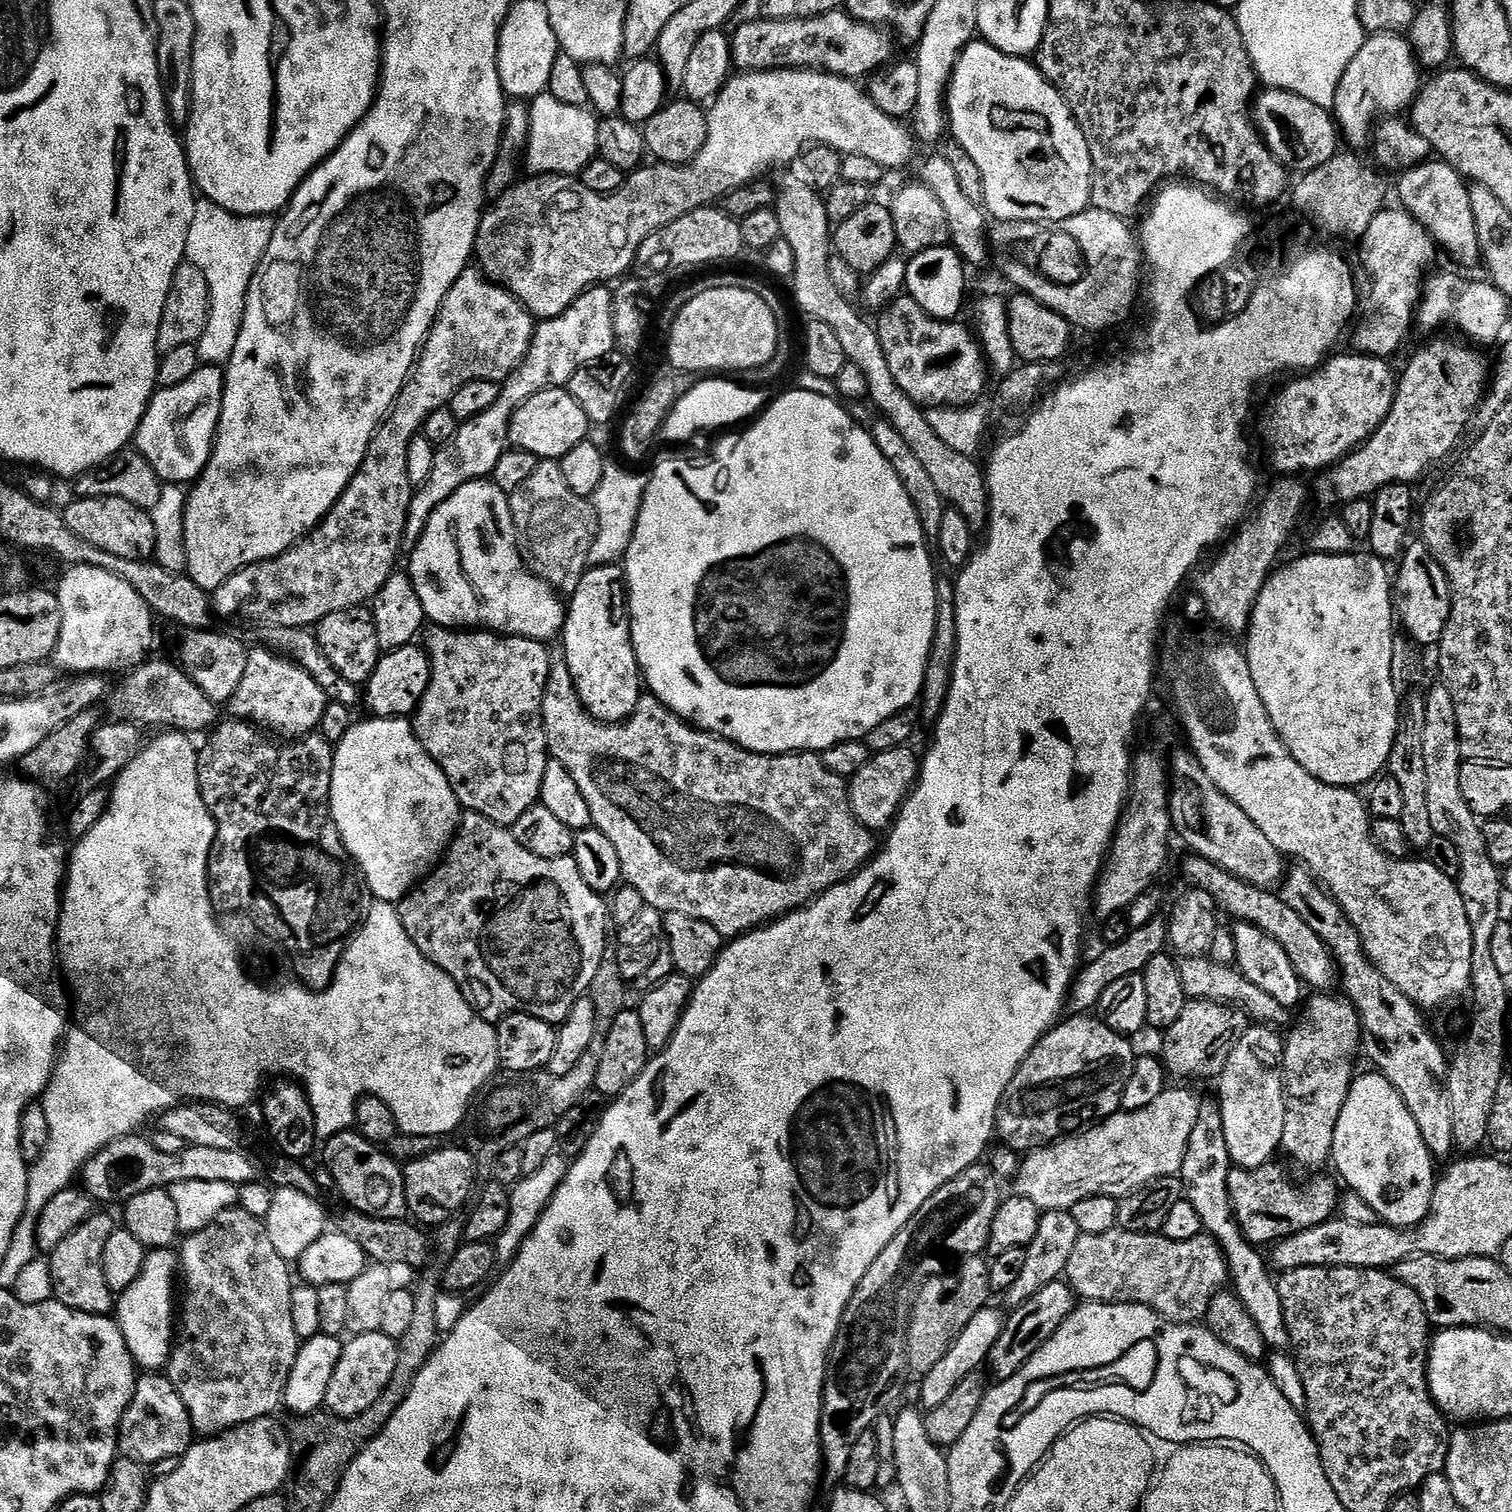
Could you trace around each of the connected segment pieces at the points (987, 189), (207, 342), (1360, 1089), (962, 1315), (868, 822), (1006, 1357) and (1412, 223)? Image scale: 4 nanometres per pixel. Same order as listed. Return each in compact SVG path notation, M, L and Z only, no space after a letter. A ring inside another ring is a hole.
M977 38L966 45L961 52L958 62L952 71L952 79L946 89L946 124L950 129L951 139L970 154L974 166L978 166L978 174L984 183L983 207L989 217L993 216L996 222L1030 222L1034 226L1044 226L1049 222L1074 218L1078 214L1088 211L1092 202L1092 163L1090 162L1090 146L1080 129L1080 123L1074 118L1070 106L1064 100L1064 95L1046 79L1039 68L1031 59L1018 56L1007 56L1002 50L998 50L993 44Z
M209 200L196 201L194 222L190 222L190 234L186 238L186 260L206 274L206 286L210 286L210 318L195 343L205 365L227 365L234 354L242 330L248 287L270 246L273 227L272 216L236 216Z
M1369 1070L1365 1076L1357 1075L1353 1079L1346 1106L1342 1106L1338 1114L1330 1160L1333 1165L1336 1163L1336 1168L1340 1171L1339 1179L1344 1179L1351 1191L1366 1198L1366 1202L1374 1206L1383 1223L1393 1224L1395 1228L1414 1228L1428 1216L1432 1191L1436 1189L1438 1179L1437 1173L1432 1173L1434 1157L1429 1154L1426 1142L1422 1142L1418 1122L1414 1122L1406 1102L1393 1084L1379 1072Z
M983 1255L969 1256L955 1269L956 1276L935 1276L920 1287L920 1293L912 1307L908 1346L908 1367L913 1373L917 1372L917 1377L922 1378L927 1372L934 1370L934 1366L938 1366L938 1362L946 1358L946 1350L950 1350L958 1334L966 1330L966 1322L970 1322L970 1318L978 1314L978 1310L989 1307L992 1276L988 1273L987 1262L989 1263Z
M905 746L869 755L866 766L862 766L862 770L858 770L858 774L848 780L850 810L854 818L858 818L858 822L862 822L862 826L866 826L873 834L879 834L880 831L883 833L891 825L908 793L916 786L916 777L920 775L920 760L912 750Z
M1063 1279L1050 1282L1050 1286L1042 1286L1034 1298L1022 1302L1022 1306L1011 1309L1007 1313L1002 1334L998 1334L998 1342L994 1342L994 1350L990 1350L986 1361L987 1371L992 1371L991 1379L999 1382L1014 1378L1018 1370L1022 1370L1025 1362L1044 1345L1049 1338L1066 1322L1072 1309L1077 1307L1078 1297Z
M1399 206L1385 207L1377 214L1358 244L1360 260L1372 287L1372 313L1359 321L1355 351L1365 356L1392 358L1411 334L1412 324L1414 328L1422 289L1430 272L1428 267L1436 260L1438 245L1428 230Z

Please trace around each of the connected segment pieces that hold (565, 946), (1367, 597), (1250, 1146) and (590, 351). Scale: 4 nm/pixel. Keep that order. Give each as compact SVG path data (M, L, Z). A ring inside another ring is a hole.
M465 811L460 817L460 827L452 838L448 851L444 853L439 864L400 901L400 921L410 934L414 946L422 950L428 960L433 960L459 987L460 992L468 999L469 1004L482 1014L489 1022L499 1021L500 1017L509 1012L525 1012L534 1018L548 1020L551 1024L559 1025L568 1017L574 1002L585 999L586 993L594 982L594 974L598 974L598 966L606 959L610 948L608 928L610 929L610 908L601 893L590 890L586 886L586 878L578 874L578 866L571 856L562 858L538 858L538 854L530 854L526 846L518 846L514 834L505 825L496 824L477 812Z
M1358 552L1346 556L1307 554L1285 568L1277 567L1258 594L1246 633L1254 686L1258 686L1262 706L1266 706L1288 753L1314 778L1353 790L1359 789L1359 784L1371 785L1387 769L1402 707L1391 668L1394 584L1390 576L1388 580L1389 565L1375 554Z
M1249 1026L1245 1028L1240 1041L1234 1046L1234 1054L1230 1054L1230 1062L1226 1062L1226 1070L1218 1077L1220 1084L1220 1100L1218 1107L1222 1118L1222 1130L1226 1134L1226 1150L1237 1168L1260 1168L1273 1159L1275 1152L1281 1151L1282 1126L1286 1126L1286 1102L1288 1096L1284 1092L1284 1045L1283 1035L1279 1036L1272 1026Z
M611 287L588 288L562 314L539 321L535 325L526 358L515 372L503 381L494 406L474 418L463 421L457 427L454 438L435 449L434 470L430 470L430 478L426 478L424 485L412 493L404 531L405 549L415 548L426 530L426 522L430 522L430 514L434 514L434 510L442 506L442 502L446 502L450 494L454 494L462 485L469 484L472 480L491 477L494 466L498 466L498 458L502 458L502 454L509 451L510 422L520 405L534 398L534 394L542 390L565 387L579 368L603 361L603 356L614 352L616 339L613 299L614 292Z

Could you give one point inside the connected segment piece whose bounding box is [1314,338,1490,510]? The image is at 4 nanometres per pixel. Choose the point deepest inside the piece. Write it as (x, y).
(1437, 396)

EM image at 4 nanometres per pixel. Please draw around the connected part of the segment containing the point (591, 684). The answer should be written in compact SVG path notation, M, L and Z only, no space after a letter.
M619 563L598 564L589 567L585 572L582 582L578 582L578 586L571 592L566 604L562 629L563 640L562 662L570 670L570 678L574 682L576 693L584 709L593 718L602 720L605 724L614 724L628 719L638 706L642 695L642 673L638 666L638 658L634 654L632 620L628 617L626 577Z

